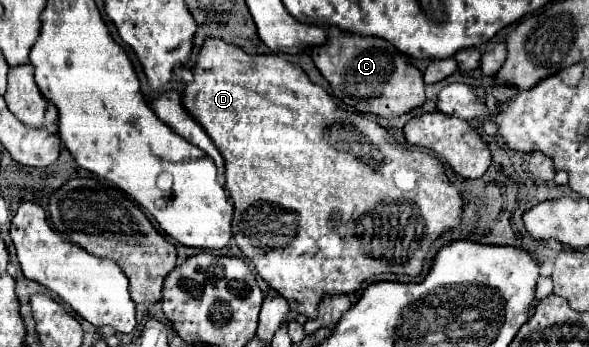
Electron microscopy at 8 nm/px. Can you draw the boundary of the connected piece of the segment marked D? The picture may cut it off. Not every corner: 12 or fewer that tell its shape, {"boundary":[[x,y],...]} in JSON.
{"boundary":[[207,39],[183,105],[295,313],[419,275],[437,157]]}

